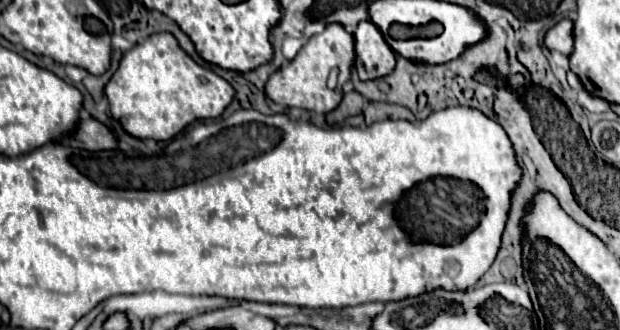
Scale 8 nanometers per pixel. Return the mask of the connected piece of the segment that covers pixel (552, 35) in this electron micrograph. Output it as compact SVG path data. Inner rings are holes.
M560 20L554 28L548 30L546 38L544 38L544 44L550 48L550 50L558 50L566 56L572 54L574 50L574 36L572 36L572 20Z

